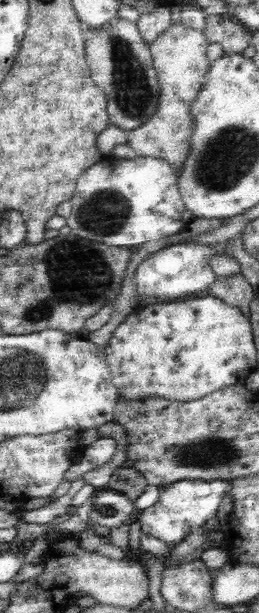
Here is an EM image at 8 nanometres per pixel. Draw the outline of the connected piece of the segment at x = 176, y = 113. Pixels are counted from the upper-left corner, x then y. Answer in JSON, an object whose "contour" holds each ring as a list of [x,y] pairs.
{"contour":[[[182,21],[172,23],[164,33],[160,33],[160,37],[152,41],[151,56],[160,88],[157,112],[139,128],[127,131],[127,144],[137,156],[159,157],[172,165],[176,175],[181,173],[184,157],[188,157],[188,129],[192,129],[192,121],[188,121],[188,105],[192,105],[196,99],[196,89],[200,89],[200,81],[204,81],[204,69],[208,69],[208,45],[210,42],[202,31],[188,29]]]}

